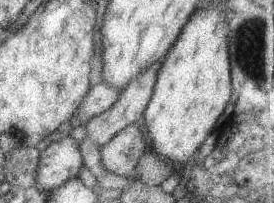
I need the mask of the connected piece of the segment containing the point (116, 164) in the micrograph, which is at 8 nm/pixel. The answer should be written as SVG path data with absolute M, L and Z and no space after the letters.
M141 122L130 123L99 149L100 165L108 172L138 180L134 165L138 157L147 151L147 147Z

